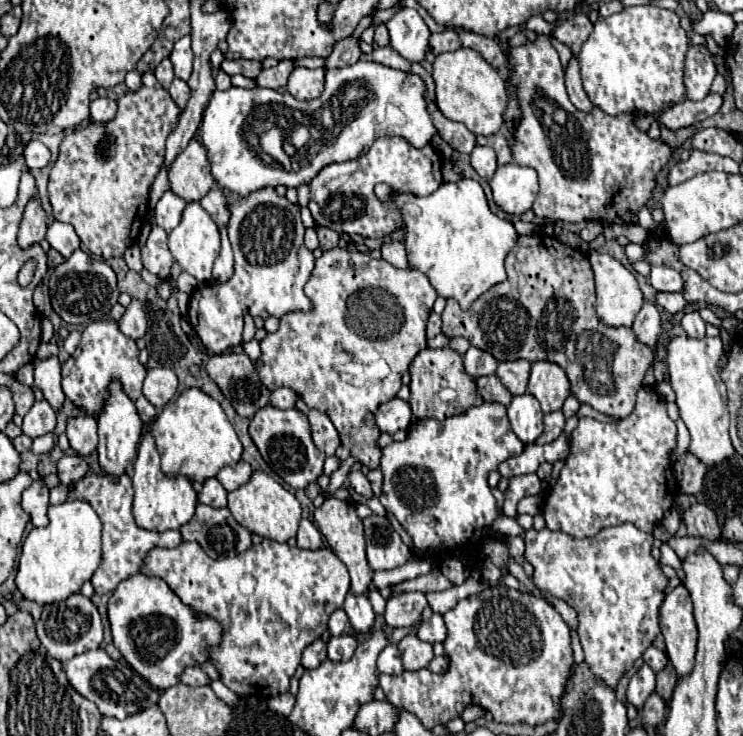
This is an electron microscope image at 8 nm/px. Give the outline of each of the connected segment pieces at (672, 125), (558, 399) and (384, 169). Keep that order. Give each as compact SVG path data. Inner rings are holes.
M710 93L702 101L686 101L686 103L678 103L674 107L666 109L658 117L658 123L660 123L660 127L678 131L682 127L690 127L690 125L696 125L696 123L712 117L720 109L720 105L722 105L722 95Z
M536 361L532 365L528 393L532 393L544 413L562 409L566 397L570 395L570 383L564 369L552 361Z
M390 135L380 137L370 147L370 151L354 161L346 163L330 163L310 181L310 213L320 227L330 227L336 233L346 235L360 235L360 237L372 237L382 239L384 235L390 235L404 227L400 209L396 207L394 199L380 201L374 195L374 187L378 183L390 185L394 195L410 193L416 197L424 197L434 193L444 181L442 181L442 155L436 153L432 145L426 145L422 149L412 147L404 137Z

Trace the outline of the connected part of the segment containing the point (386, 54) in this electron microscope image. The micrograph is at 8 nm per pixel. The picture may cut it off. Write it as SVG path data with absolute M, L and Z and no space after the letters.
M392 47L374 49L370 55L362 55L362 59L364 61L376 61L376 63L382 63L386 67L392 67L392 69L398 69L398 71L404 71L404 73L410 73L410 65L412 65L408 59L404 59Z

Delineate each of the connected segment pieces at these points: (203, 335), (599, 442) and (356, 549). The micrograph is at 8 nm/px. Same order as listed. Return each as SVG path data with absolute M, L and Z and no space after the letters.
M264 187L248 197L228 195L228 237L234 251L234 275L212 289L200 287L202 297L190 297L188 321L210 353L224 353L242 343L244 311L252 317L282 317L292 311L310 313L312 301L304 295L304 285L314 269L314 255L304 245L304 225L300 207L280 197L274 187Z
M642 387L638 391L634 411L618 423L600 423L592 417L582 417L570 437L570 453L560 471L558 481L550 487L544 499L546 527L564 531L574 537L594 537L602 529L632 523L640 531L650 533L658 525L664 513L674 505L678 485L672 473L670 453L676 447L676 425L666 415L666 401L652 389Z
M330 497L324 501L324 505L320 509L314 511L314 521L320 529L320 533L324 535L326 543L330 545L330 549L342 559L342 563L348 567L350 577L352 577L352 585L350 585L350 593L354 595L362 595L368 591L368 585L372 581L372 569L366 561L366 551L364 551L364 531L362 531L362 521L356 515L354 503L350 501L340 501L336 497Z

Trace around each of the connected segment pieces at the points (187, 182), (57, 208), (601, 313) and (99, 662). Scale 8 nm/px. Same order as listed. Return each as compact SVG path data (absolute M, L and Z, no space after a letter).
M192 139L190 145L170 165L170 189L182 195L186 201L200 201L212 187L216 187L210 175L210 161L206 147Z
M152 71L142 75L138 91L128 91L118 99L118 113L106 123L88 123L64 137L60 143L60 155L50 171L48 199L56 221L70 223L82 245L98 259L122 257L128 247L138 239L140 229L148 221L148 193L150 185L164 163L166 137L178 125L180 107L172 101L170 93L158 83Z
M590 251L588 257L590 257L590 263L592 263L594 275L596 275L596 313L598 313L598 319L604 325L610 325L610 327L632 327L634 317L638 315L638 311L644 303L642 291L638 287L634 273L628 271L624 265L620 265L610 255Z
M100 647L94 651L86 651L80 653L76 657L72 657L66 665L64 671L68 675L70 685L88 701L96 703L100 713L104 717L116 717L116 719L126 719L130 715L136 715L152 705L158 703L158 691L152 689L148 685L148 681L144 681L138 673L134 673L134 669L124 663L124 661L114 661L108 657L108 653Z

